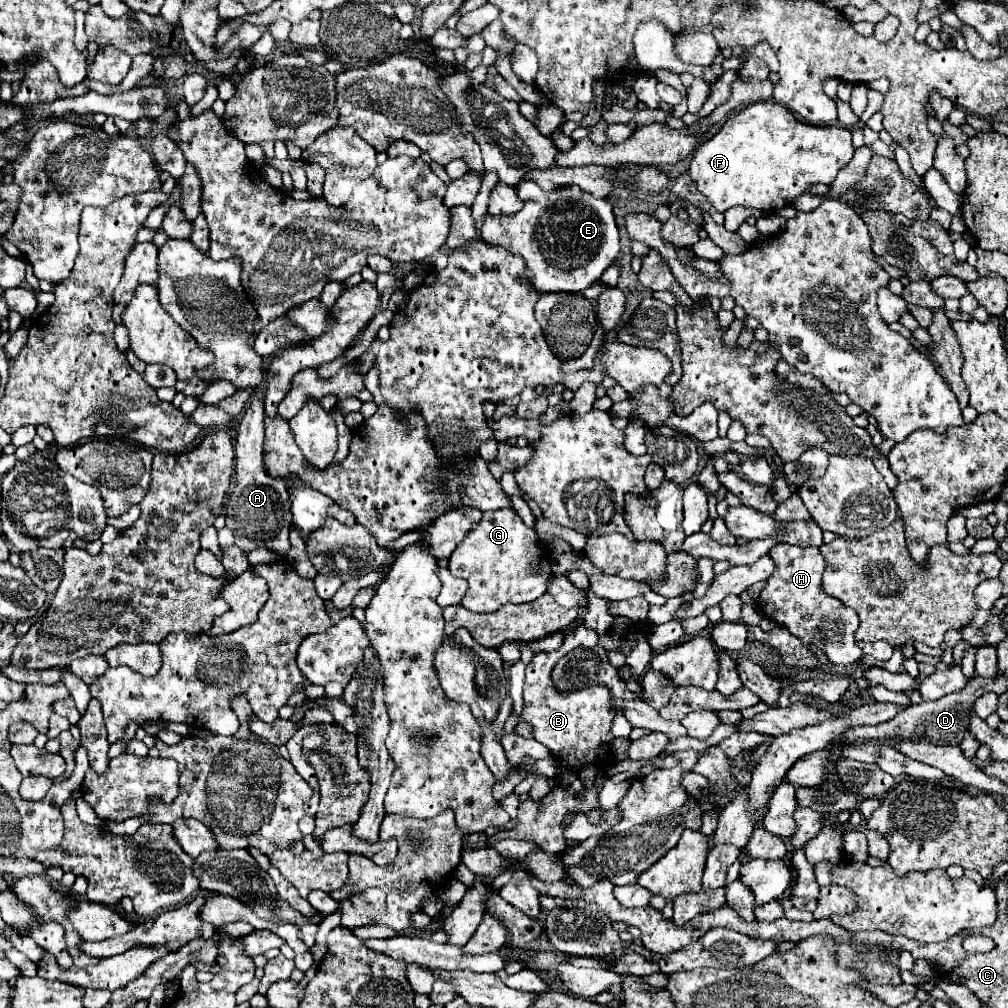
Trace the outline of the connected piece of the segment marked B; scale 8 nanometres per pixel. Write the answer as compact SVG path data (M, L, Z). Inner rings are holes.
M576 624L572 634L564 638L564 644L556 652L538 652L534 654L532 662L526 666L526 680L524 680L524 706L520 720L532 724L534 738L542 742L554 758L560 762L560 774L558 774L558 786L546 794L542 804L536 804L532 800L522 802L518 808L518 820L510 830L500 830L494 840L498 838L518 838L536 842L546 852L560 852L566 850L568 844L562 836L560 822L564 816L578 808L578 814L588 814L592 808L598 808L598 796L592 790L594 776L604 772L608 756L610 756L610 724L614 718L614 708L610 708L610 692L606 686L588 686L584 690L568 690L558 692L550 680L550 670L554 668L554 662L562 654L568 654L570 650L582 646L582 648L594 648L598 642L598 636L594 636L592 630L586 630L582 624Z

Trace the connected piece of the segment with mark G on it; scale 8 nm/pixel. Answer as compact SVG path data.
M514 510L484 512L482 522L474 524L470 534L456 546L448 568L454 576L468 580L469 588L462 604L478 614L542 596L542 592L546 592L546 578L552 576L550 554L540 548L536 532L530 530Z

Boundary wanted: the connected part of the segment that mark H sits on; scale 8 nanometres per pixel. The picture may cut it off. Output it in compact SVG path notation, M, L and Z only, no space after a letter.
M778 544L770 550L770 556L776 562L776 572L768 578L766 588L760 592L760 606L766 618L772 618L776 624L786 626L792 634L800 636L802 642L814 642L826 652L830 662L838 666L850 666L860 660L862 650L854 640L854 630L860 620L858 614L842 604L838 598L822 590L822 574L826 562L818 548L800 548L790 544Z

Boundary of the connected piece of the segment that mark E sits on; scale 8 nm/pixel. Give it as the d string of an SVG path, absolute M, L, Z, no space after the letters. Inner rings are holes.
M522 180L518 184L518 198L524 202L520 212L510 216L486 214L480 238L492 246L506 248L510 254L522 256L526 270L532 272L528 282L538 294L582 292L598 282L620 252L612 204L586 194L578 186L548 194L534 180Z

